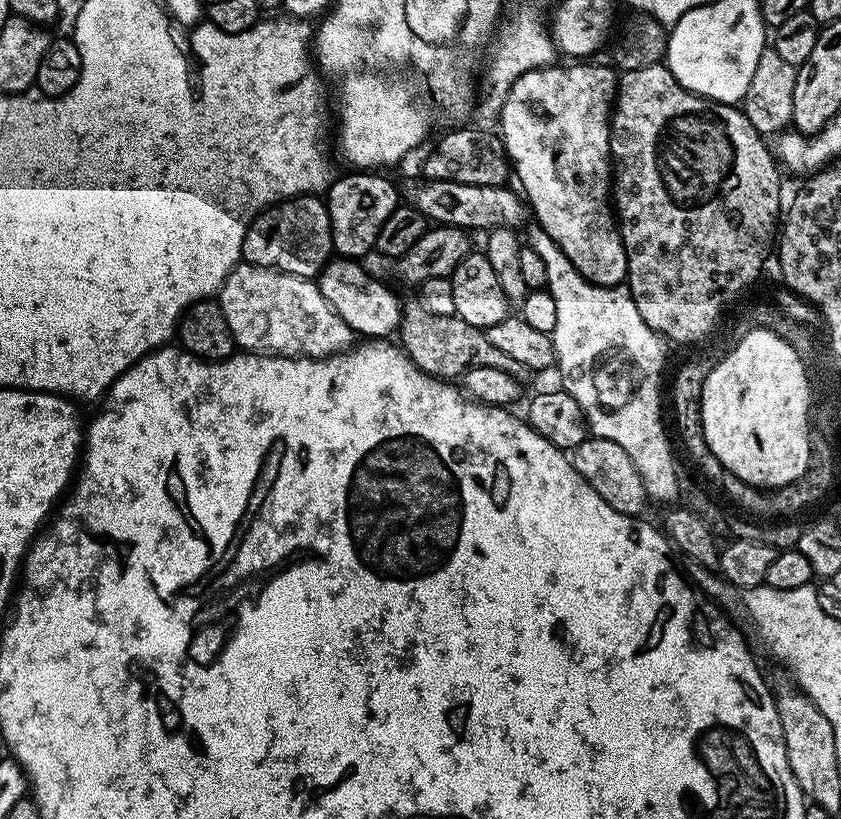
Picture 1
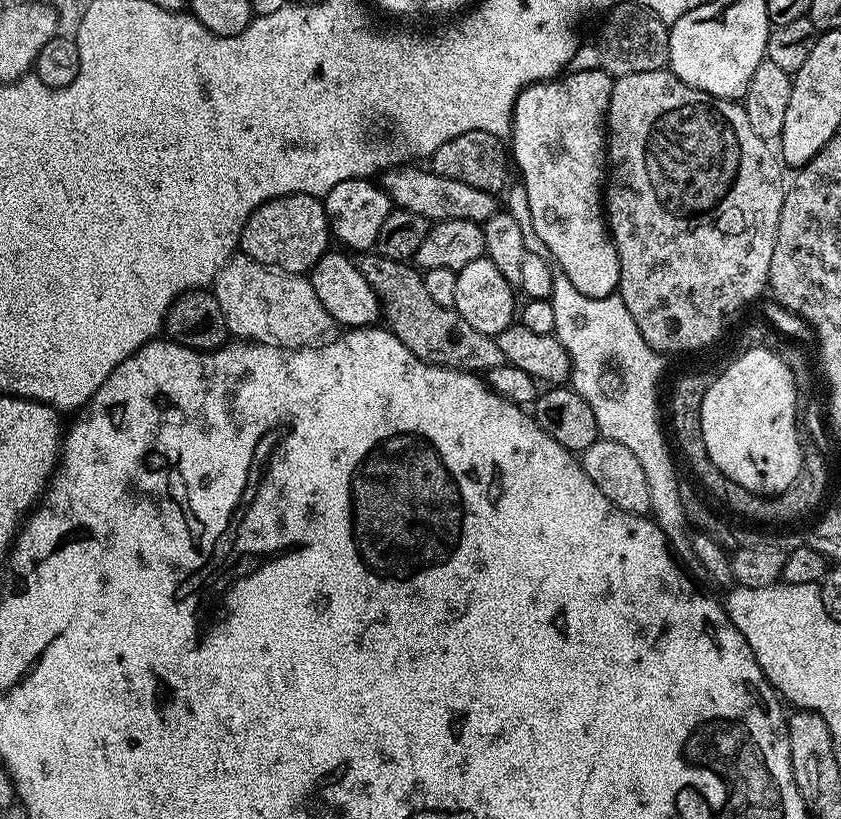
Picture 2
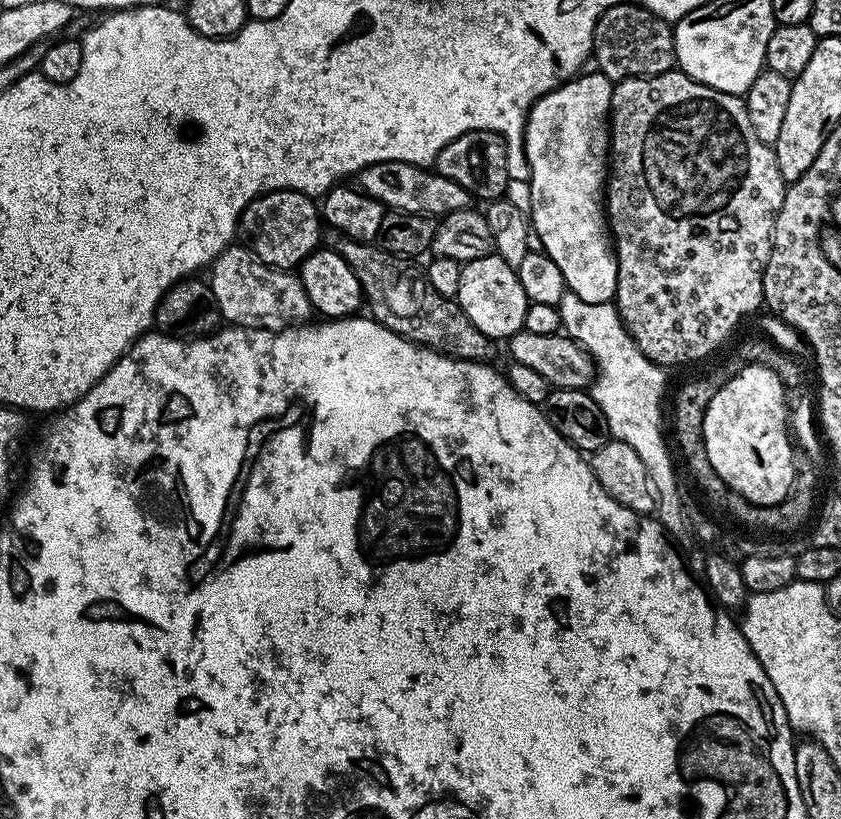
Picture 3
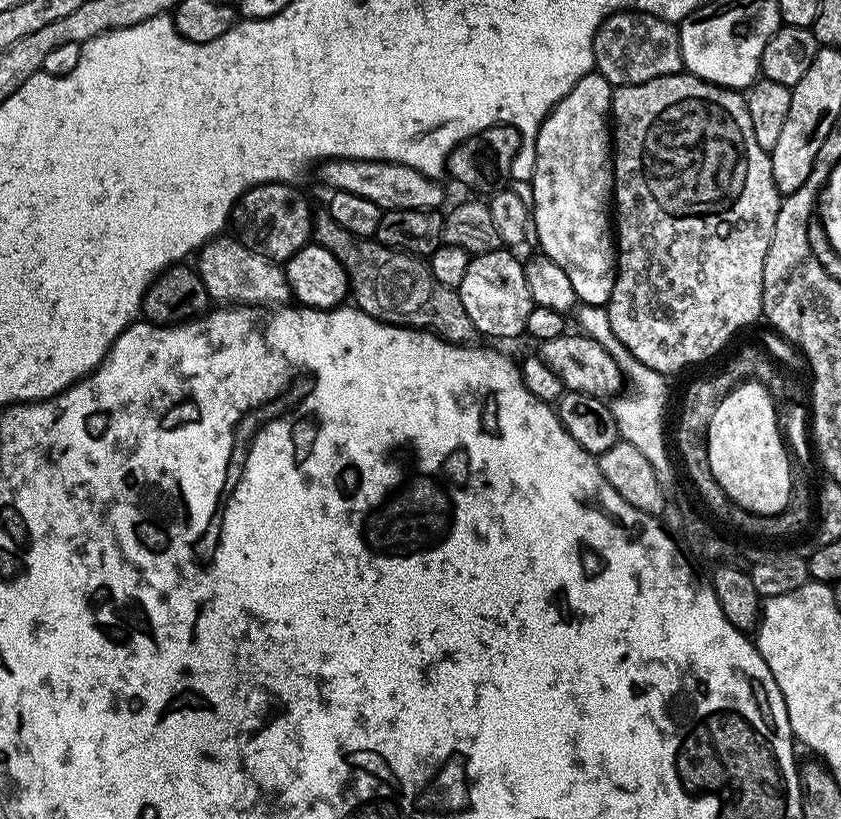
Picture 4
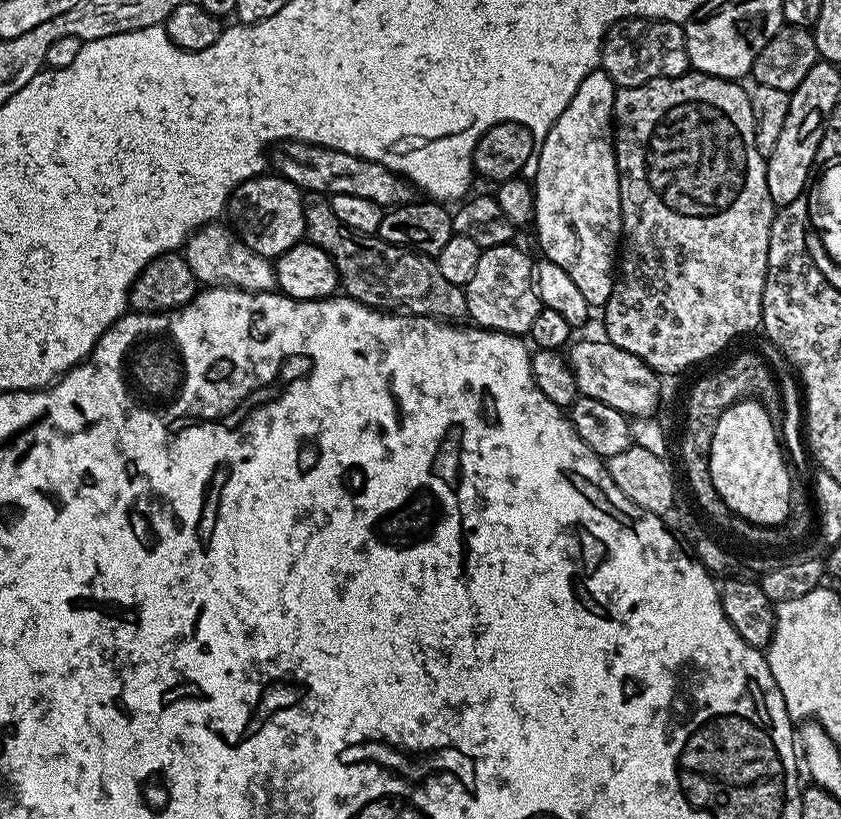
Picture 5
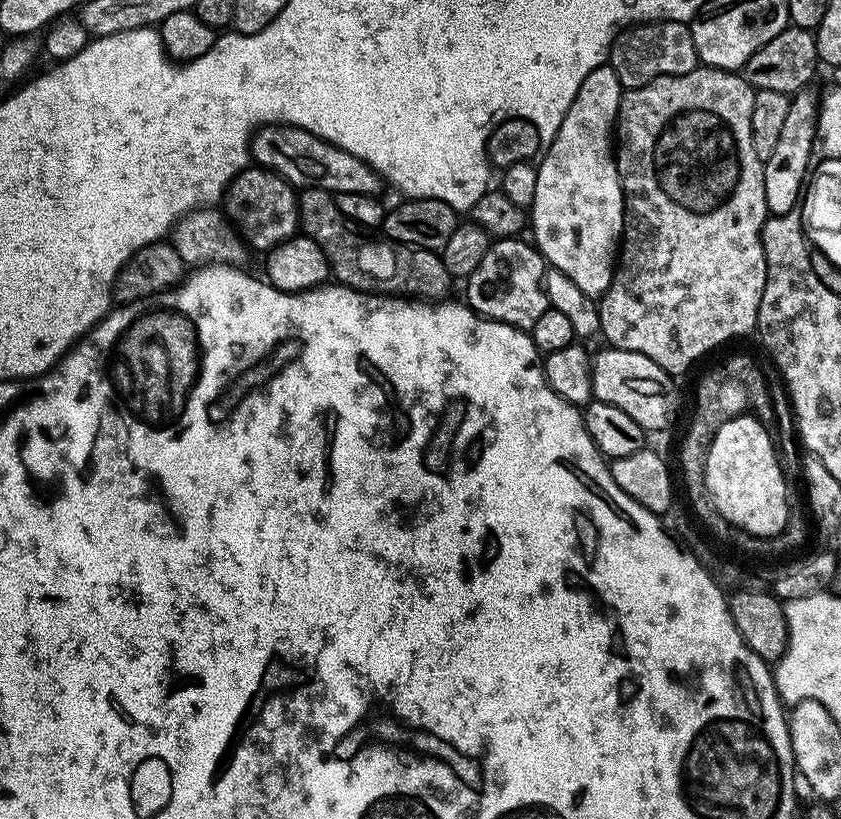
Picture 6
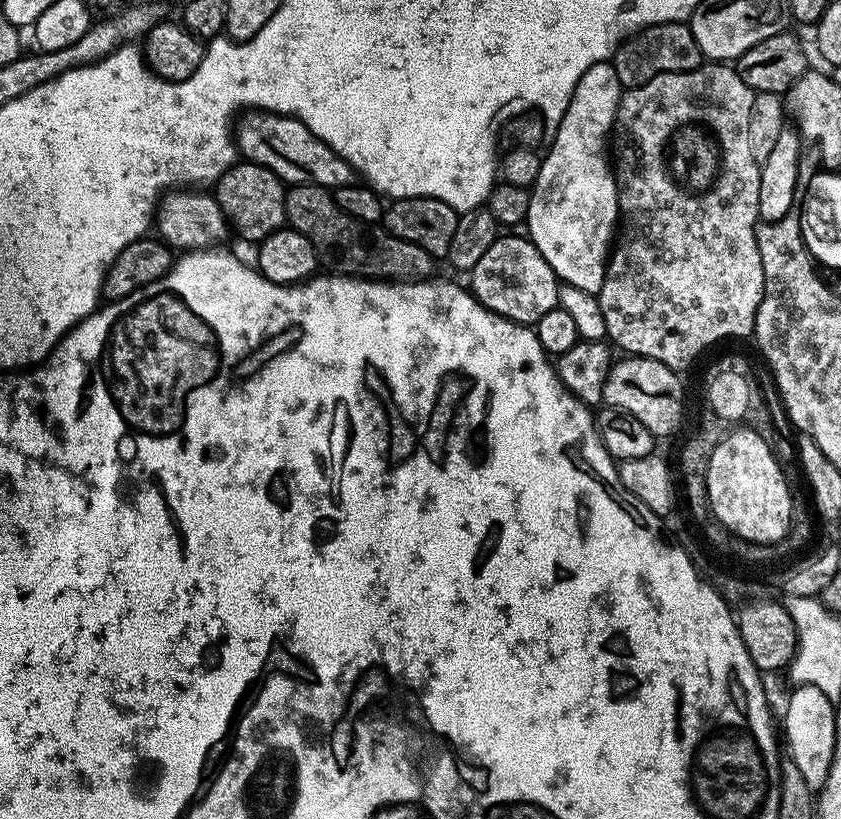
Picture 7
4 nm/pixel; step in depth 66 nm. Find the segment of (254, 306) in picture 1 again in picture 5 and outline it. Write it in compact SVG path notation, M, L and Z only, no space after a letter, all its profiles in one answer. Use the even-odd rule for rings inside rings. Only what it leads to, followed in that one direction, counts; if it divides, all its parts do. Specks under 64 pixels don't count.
M227 223L202 225L186 241L182 255L201 285L241 288L247 292L271 292L276 288L273 261L266 256L256 256L254 250L250 250L250 246L246 246L246 242L242 242Z

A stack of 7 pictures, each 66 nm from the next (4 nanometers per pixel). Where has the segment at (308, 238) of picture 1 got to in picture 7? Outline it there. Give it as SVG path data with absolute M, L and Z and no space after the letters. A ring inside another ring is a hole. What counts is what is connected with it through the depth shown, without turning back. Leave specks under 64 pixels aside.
M237 162L221 174L214 185L214 195L220 204L225 220L231 231L237 232L244 240L259 242L286 224L286 185L261 164Z

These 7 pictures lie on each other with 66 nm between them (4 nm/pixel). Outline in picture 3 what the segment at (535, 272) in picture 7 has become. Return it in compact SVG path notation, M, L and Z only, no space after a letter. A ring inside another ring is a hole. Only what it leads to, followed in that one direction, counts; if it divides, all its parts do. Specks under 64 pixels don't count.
M495 254L469 260L463 265L462 282L458 282L458 294L454 299L466 318L493 342L507 341L509 336L523 329L530 303L515 268Z

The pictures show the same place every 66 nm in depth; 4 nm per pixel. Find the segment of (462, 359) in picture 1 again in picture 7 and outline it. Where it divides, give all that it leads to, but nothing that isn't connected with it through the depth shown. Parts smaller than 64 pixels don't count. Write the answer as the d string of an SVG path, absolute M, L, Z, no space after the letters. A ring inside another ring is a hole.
M294 184L284 193L287 223L298 234L310 238L317 257L329 264L333 273L361 278L387 278L397 282L422 280L433 275L434 258L422 246L393 236L383 226L362 224L350 218L336 204L329 189L313 184Z

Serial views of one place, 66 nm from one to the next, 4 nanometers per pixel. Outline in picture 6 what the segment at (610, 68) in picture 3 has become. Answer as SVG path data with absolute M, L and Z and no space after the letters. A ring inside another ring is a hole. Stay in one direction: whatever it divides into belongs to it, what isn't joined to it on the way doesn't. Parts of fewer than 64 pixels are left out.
M657 20L637 24L616 33L608 50L607 63L618 74L621 89L641 88L659 76L690 74L700 64L692 29L682 20Z

